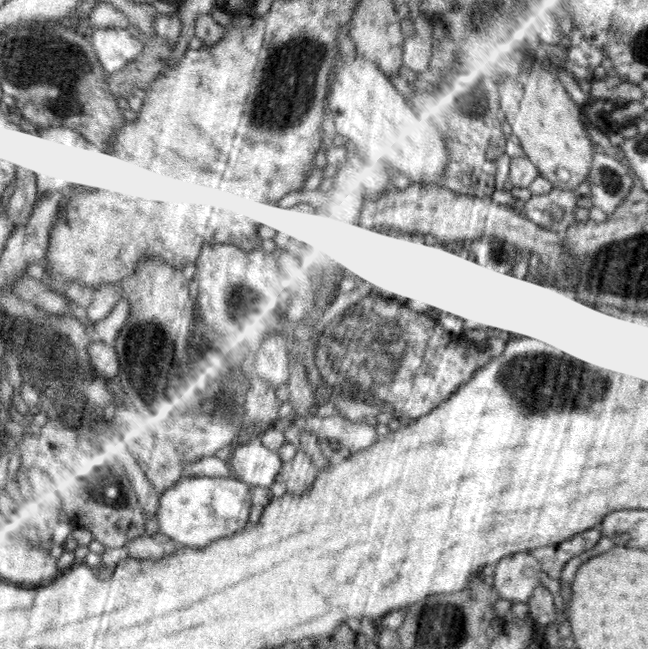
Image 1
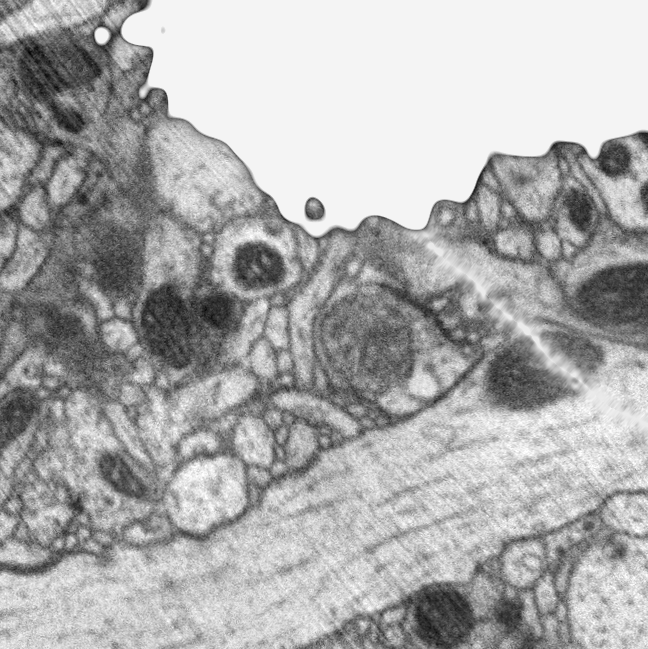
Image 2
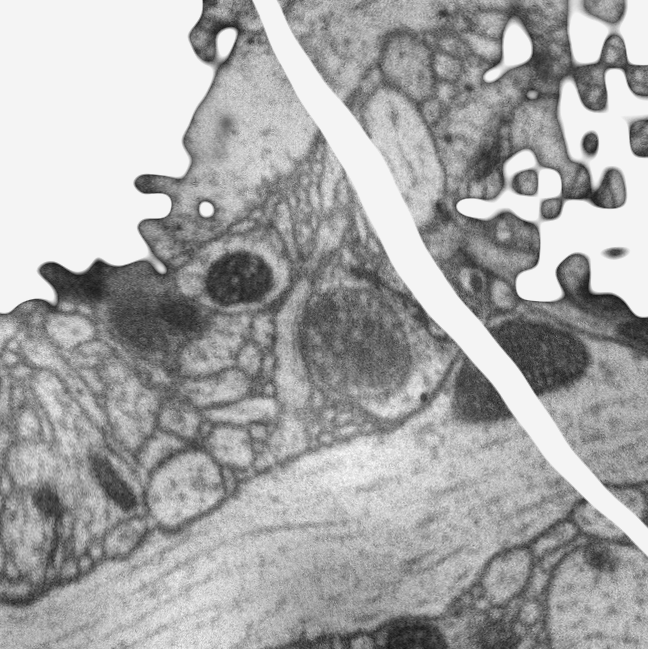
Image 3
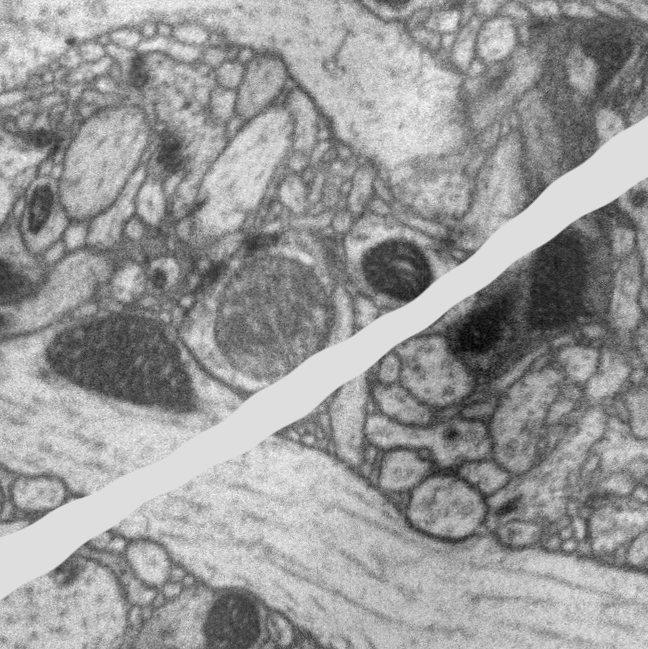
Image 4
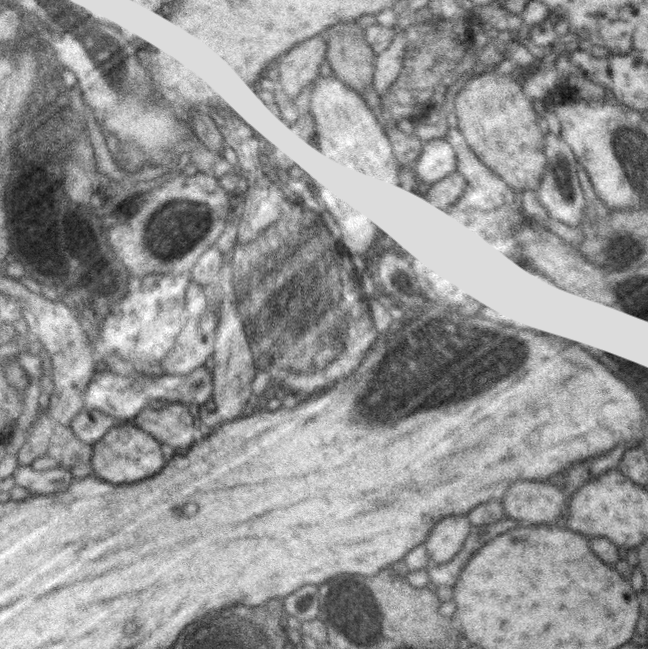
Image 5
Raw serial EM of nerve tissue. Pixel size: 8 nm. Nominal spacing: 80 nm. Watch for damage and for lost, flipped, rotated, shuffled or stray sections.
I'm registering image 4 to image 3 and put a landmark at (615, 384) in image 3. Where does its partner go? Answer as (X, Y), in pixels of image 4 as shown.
(20, 380)

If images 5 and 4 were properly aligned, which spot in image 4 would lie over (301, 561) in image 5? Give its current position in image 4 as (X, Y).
(284, 590)

